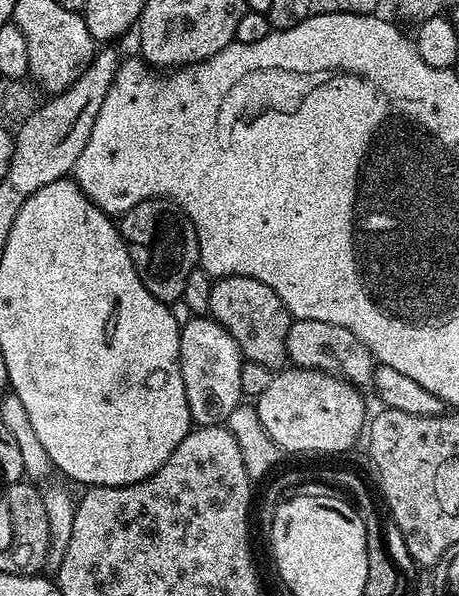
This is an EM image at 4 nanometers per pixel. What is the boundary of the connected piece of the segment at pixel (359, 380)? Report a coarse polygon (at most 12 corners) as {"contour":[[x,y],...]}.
{"contour":[[292,320],[288,360],[358,387],[374,355],[344,326]]}

